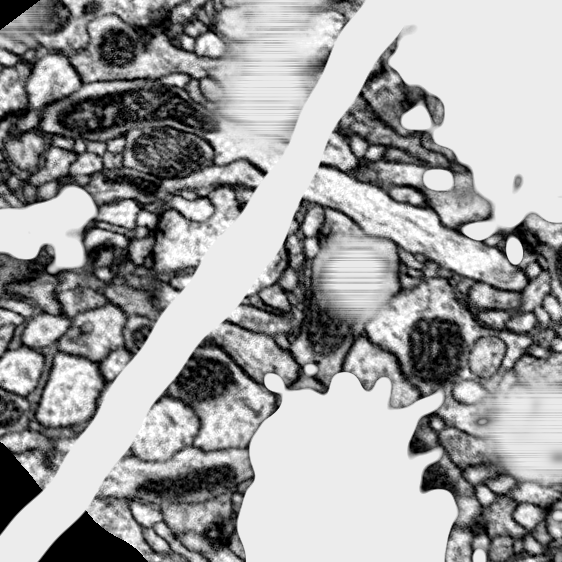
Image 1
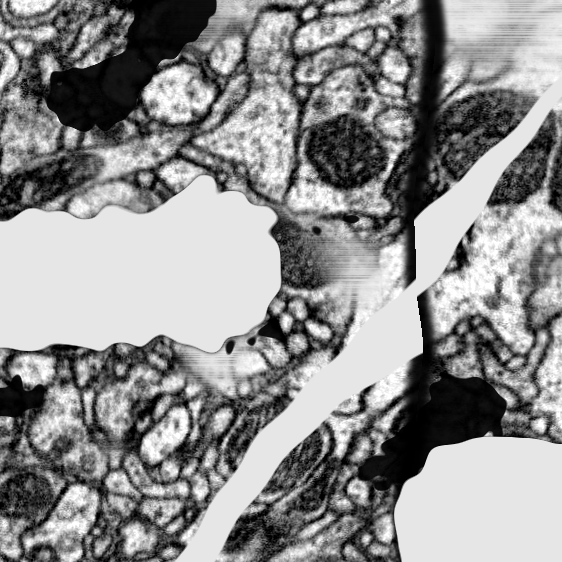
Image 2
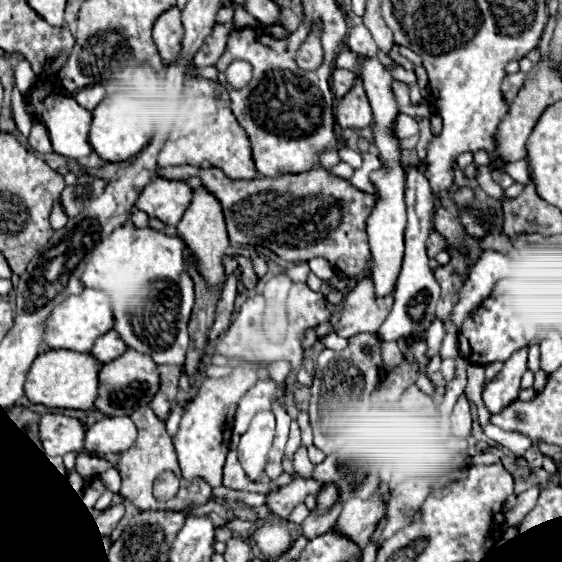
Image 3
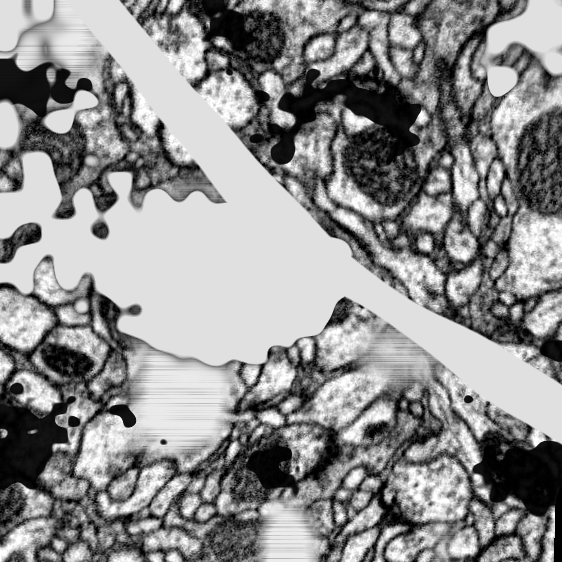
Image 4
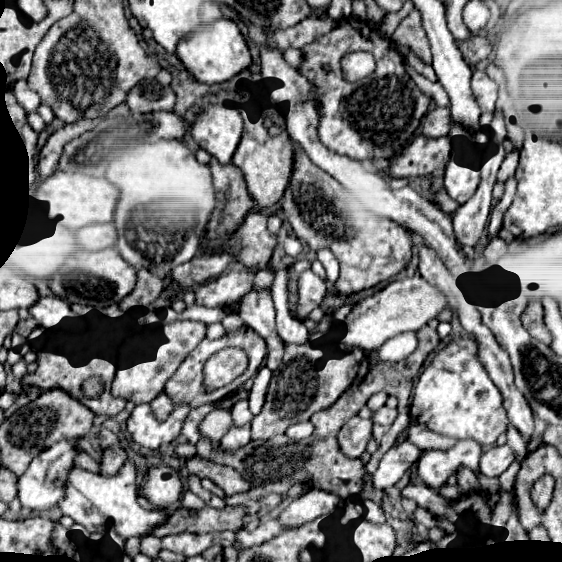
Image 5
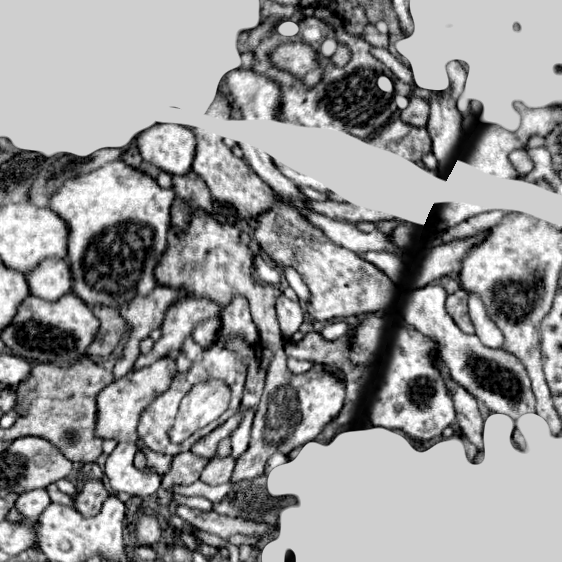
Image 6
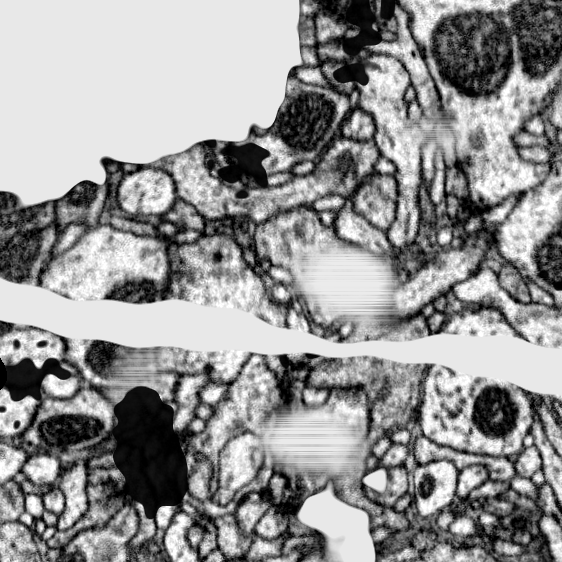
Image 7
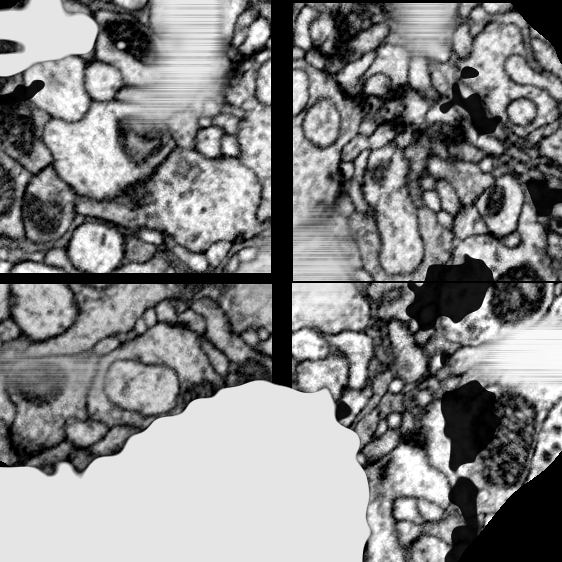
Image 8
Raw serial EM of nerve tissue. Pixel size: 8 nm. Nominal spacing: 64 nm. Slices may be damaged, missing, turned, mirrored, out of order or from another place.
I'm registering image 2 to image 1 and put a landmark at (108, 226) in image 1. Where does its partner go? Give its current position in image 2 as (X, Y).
(155, 416)

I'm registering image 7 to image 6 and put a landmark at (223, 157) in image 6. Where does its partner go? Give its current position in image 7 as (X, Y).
(207, 183)

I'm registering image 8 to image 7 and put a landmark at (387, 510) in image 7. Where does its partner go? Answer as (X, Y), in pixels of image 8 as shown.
(472, 156)

